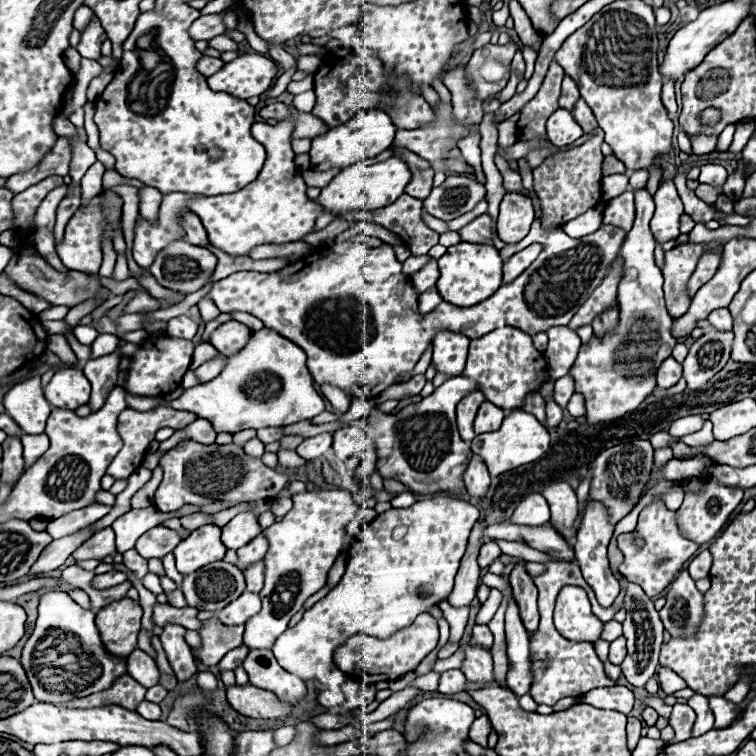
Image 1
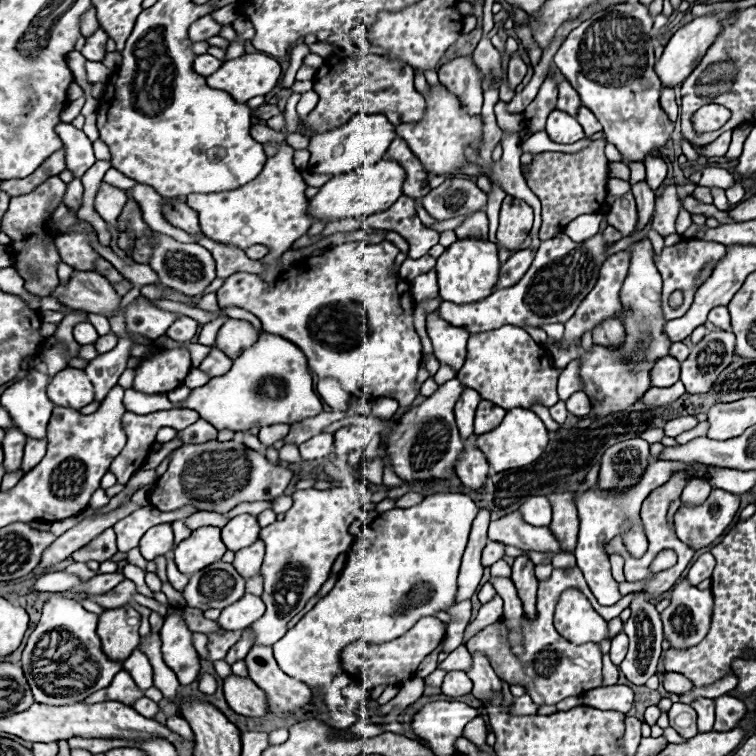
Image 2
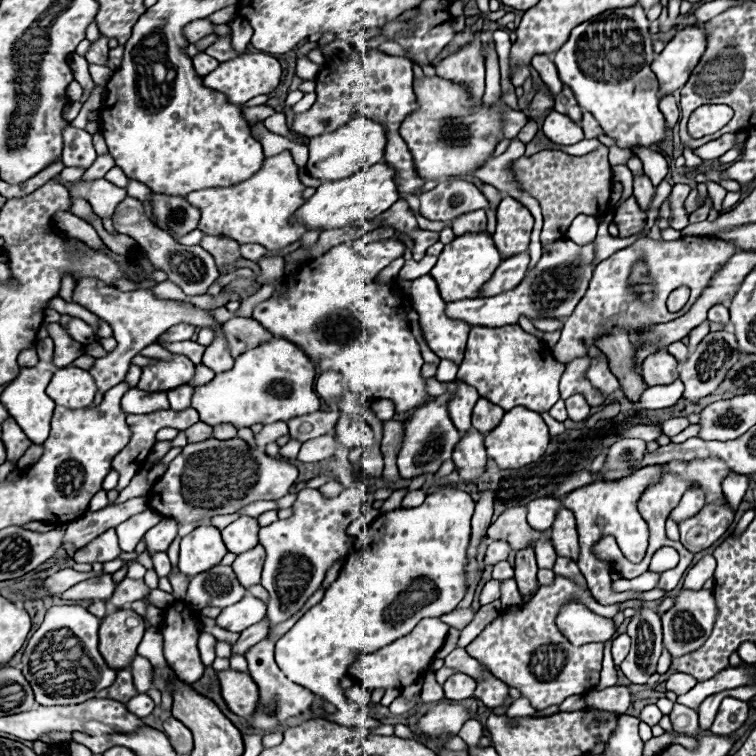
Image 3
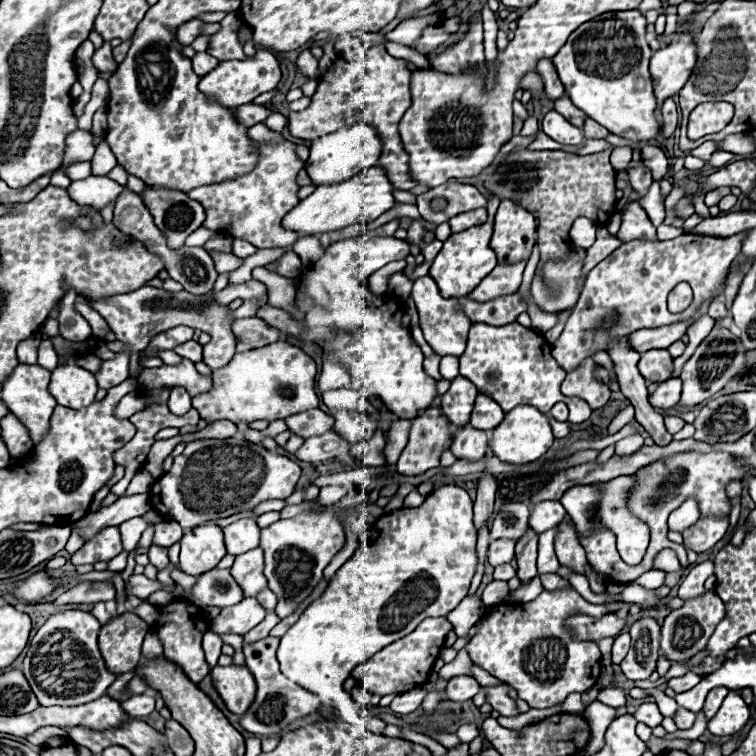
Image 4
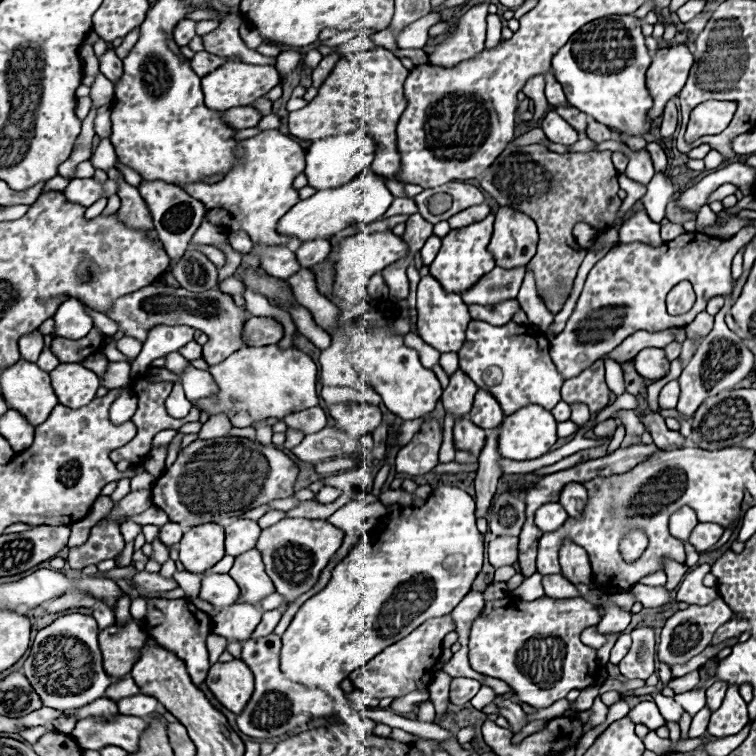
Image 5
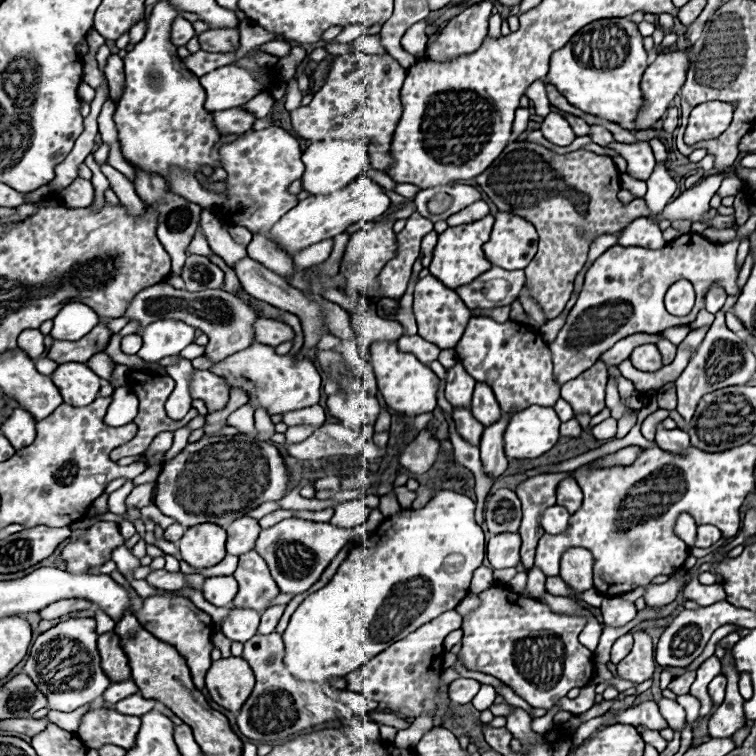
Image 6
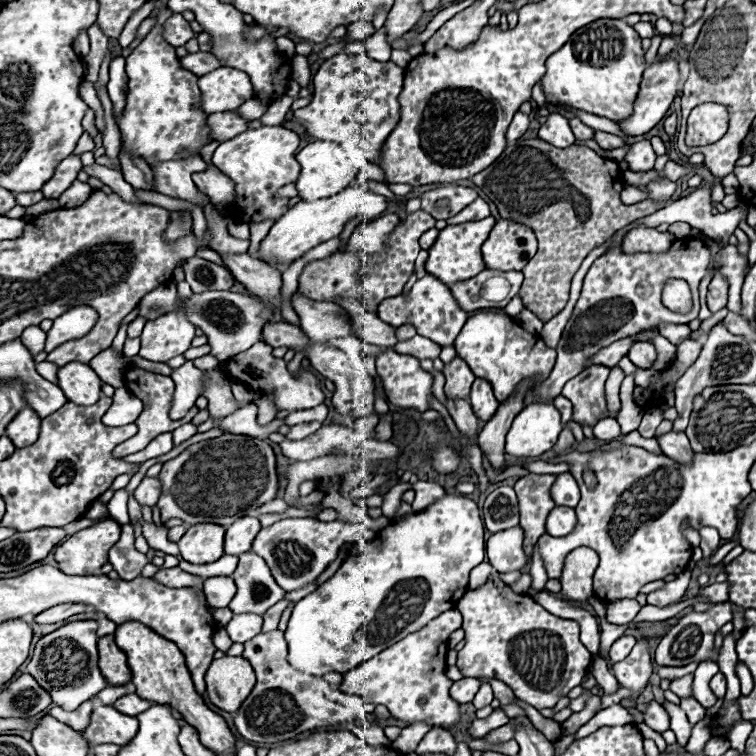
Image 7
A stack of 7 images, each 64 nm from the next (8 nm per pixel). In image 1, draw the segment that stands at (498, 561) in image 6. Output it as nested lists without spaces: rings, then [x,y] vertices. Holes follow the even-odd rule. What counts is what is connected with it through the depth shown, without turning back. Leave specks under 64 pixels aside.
[[[488,542],[488,544],[484,544],[484,546],[480,548],[480,554],[478,554],[478,564],[480,564],[480,568],[490,566],[500,554],[502,554],[502,552],[500,552],[500,548],[498,548],[496,542]]]

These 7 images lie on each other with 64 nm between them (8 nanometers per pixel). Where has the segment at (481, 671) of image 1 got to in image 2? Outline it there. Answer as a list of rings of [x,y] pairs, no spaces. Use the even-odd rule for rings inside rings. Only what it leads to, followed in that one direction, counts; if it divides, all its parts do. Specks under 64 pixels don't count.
[[[482,652],[472,654],[472,668],[468,670],[468,678],[474,684],[472,694],[480,700],[486,700],[492,696],[492,692],[502,690],[502,684],[490,666],[490,660]]]

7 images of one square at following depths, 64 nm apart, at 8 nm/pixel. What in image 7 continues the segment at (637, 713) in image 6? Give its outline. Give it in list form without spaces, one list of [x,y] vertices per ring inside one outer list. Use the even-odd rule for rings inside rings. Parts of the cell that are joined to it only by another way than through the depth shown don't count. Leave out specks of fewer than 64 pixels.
[[[648,702],[648,706],[646,706],[646,710],[642,712],[644,714],[644,722],[652,728],[652,730],[656,730],[656,732],[666,732],[668,728],[670,728],[670,718],[668,718],[668,714],[666,714],[666,710],[662,708],[662,704],[658,704],[658,702]],[[614,704],[614,706],[606,708],[606,710],[600,710],[590,722],[586,722],[586,724],[574,734],[574,738],[576,738],[576,740],[586,738],[586,736],[590,736],[592,732],[596,732],[596,730],[602,728],[602,726],[624,726],[624,724],[630,724],[630,722],[634,722],[634,716],[632,716],[622,704]]]

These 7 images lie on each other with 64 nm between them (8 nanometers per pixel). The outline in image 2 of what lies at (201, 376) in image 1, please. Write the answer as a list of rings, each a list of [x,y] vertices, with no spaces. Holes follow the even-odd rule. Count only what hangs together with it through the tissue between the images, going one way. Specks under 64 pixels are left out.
[[[214,346],[212,352],[204,358],[204,362],[198,366],[198,370],[206,372],[210,378],[214,378],[214,376],[222,376],[224,372],[228,372],[230,366],[232,366],[232,360]]]

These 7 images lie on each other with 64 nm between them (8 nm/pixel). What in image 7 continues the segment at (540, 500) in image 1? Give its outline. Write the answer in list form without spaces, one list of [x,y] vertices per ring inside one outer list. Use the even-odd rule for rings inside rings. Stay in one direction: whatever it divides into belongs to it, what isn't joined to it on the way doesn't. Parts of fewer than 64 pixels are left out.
[[[556,506],[550,510],[546,518],[546,532],[550,536],[566,536],[574,530],[574,524],[576,524],[574,510],[566,506]]]

